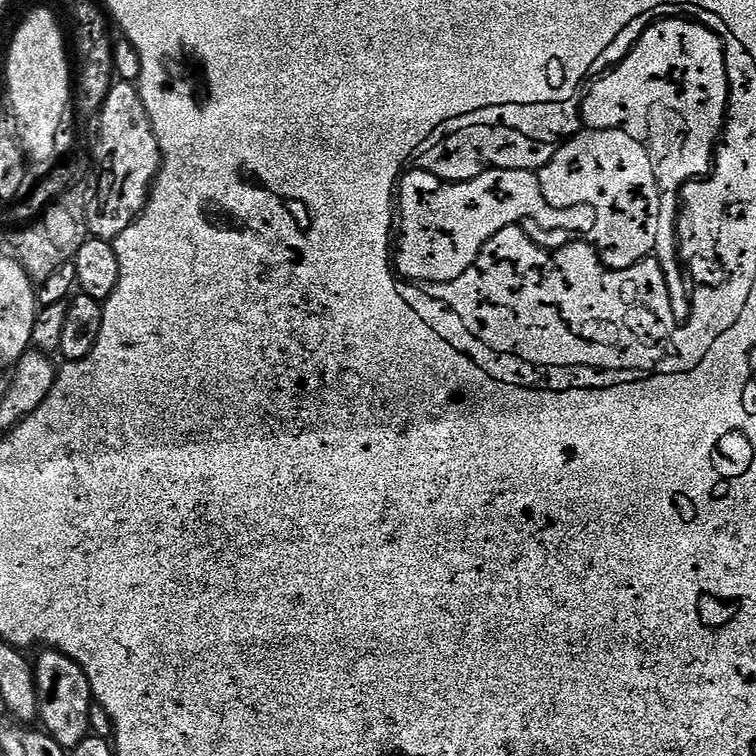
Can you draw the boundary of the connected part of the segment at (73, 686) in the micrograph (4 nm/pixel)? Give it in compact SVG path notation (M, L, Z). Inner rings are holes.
M44 650L41 653L34 660L36 693L40 703L38 718L45 732L65 748L65 751L70 752L89 735L91 729L92 704L94 708L92 681L86 678L84 666L75 658L58 650Z

